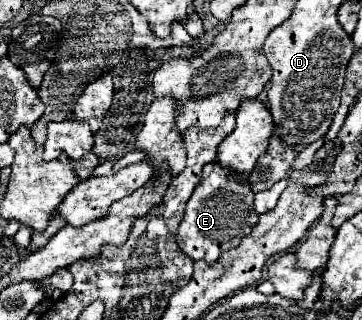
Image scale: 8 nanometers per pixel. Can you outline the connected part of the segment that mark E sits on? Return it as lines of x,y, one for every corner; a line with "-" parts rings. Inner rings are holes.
218,162
206,164
206,168
202,170
200,184
194,188
190,200
186,202
184,218
176,232
178,246
192,260
204,260
214,264
224,250
238,246
240,238
250,234
252,226
258,220
252,202
254,202
254,194
244,178
228,172

